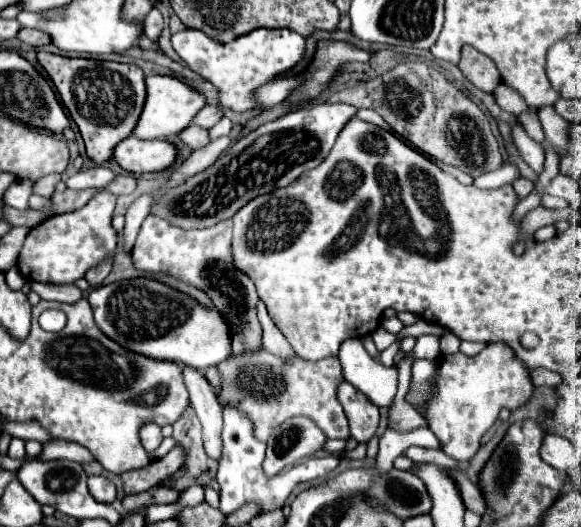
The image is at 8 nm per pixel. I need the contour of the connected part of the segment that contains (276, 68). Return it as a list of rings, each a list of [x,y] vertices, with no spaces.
[[[185,29],[179,31],[171,37],[173,49],[175,53],[189,65],[191,71],[195,71],[197,75],[201,75],[205,81],[213,83],[215,89],[219,91],[219,103],[225,103],[227,109],[233,109],[237,113],[245,113],[245,111],[253,111],[253,109],[263,109],[257,99],[255,99],[255,91],[261,85],[267,85],[273,79],[279,79],[283,75],[287,75],[299,61],[303,61],[305,57],[305,37],[297,35],[295,31],[289,29],[255,29],[231,43],[217,43],[213,39],[209,39],[205,33],[201,31],[193,31],[193,29]]]

